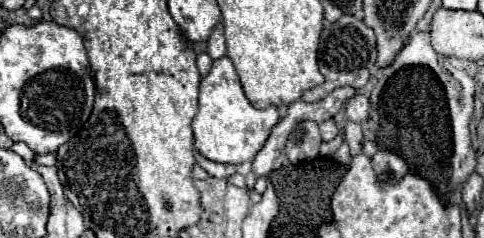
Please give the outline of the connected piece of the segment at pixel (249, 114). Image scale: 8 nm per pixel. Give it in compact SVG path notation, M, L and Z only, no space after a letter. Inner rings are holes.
M224 56L214 60L210 72L200 80L198 114L192 120L194 148L214 162L224 164L252 162L252 158L264 146L264 142L270 136L270 130L276 126L278 120L280 118L276 106L258 110L248 102L232 62Z

